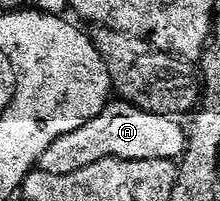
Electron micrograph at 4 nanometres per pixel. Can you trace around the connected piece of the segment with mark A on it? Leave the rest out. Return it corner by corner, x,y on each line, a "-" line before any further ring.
109,102
94,118
90,118
78,130
70,130
70,134
62,134
40,155
39,171
61,176
74,170
82,170
99,160
170,160
179,161
184,155
184,147
188,145
185,125
171,116
159,116
156,112
147,112
127,102

